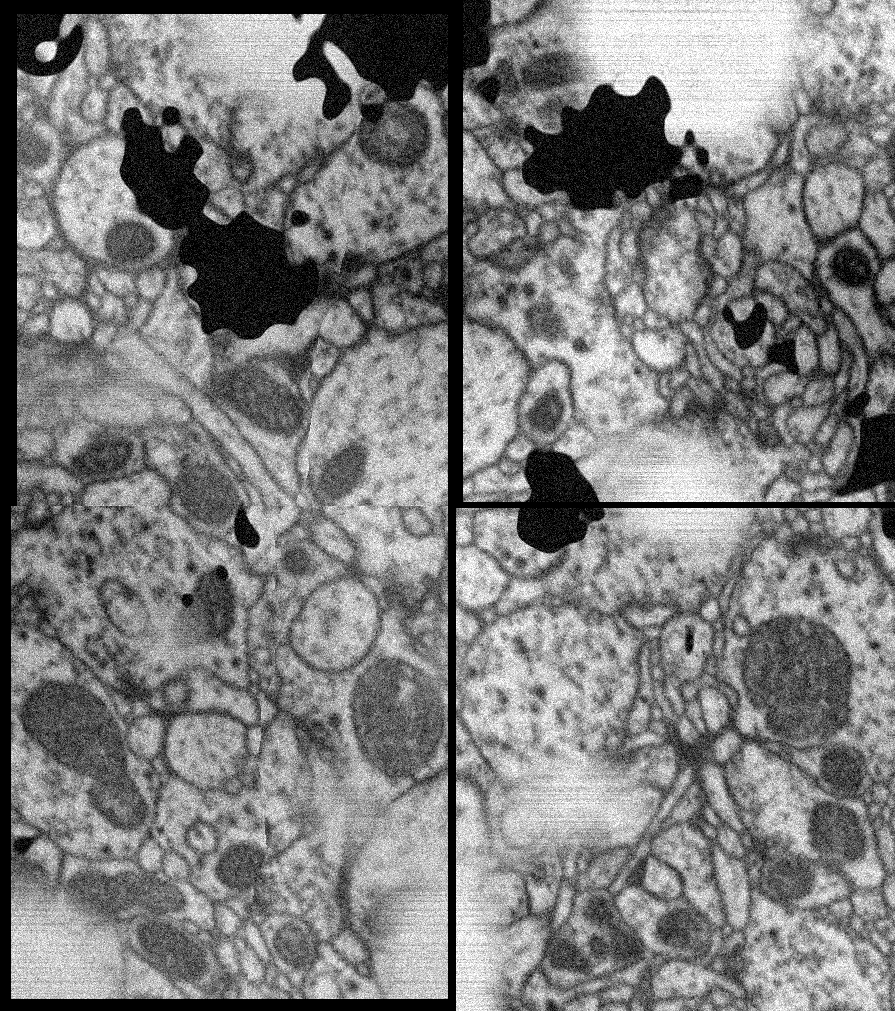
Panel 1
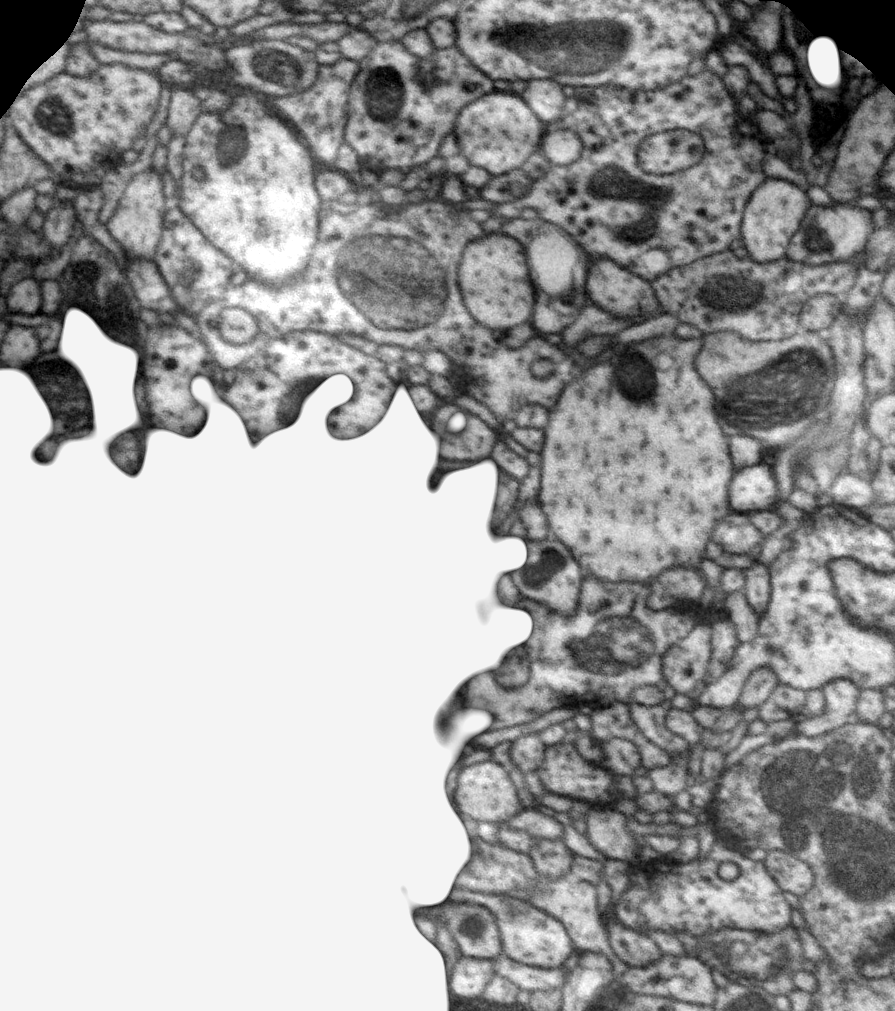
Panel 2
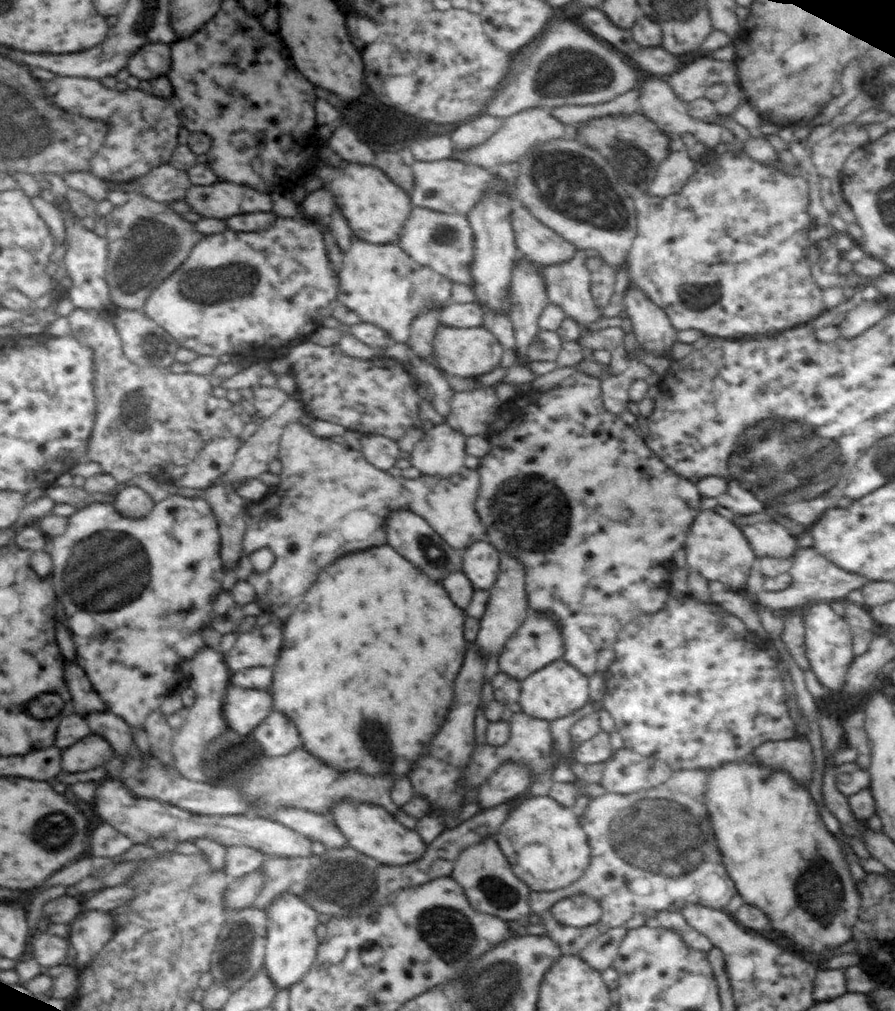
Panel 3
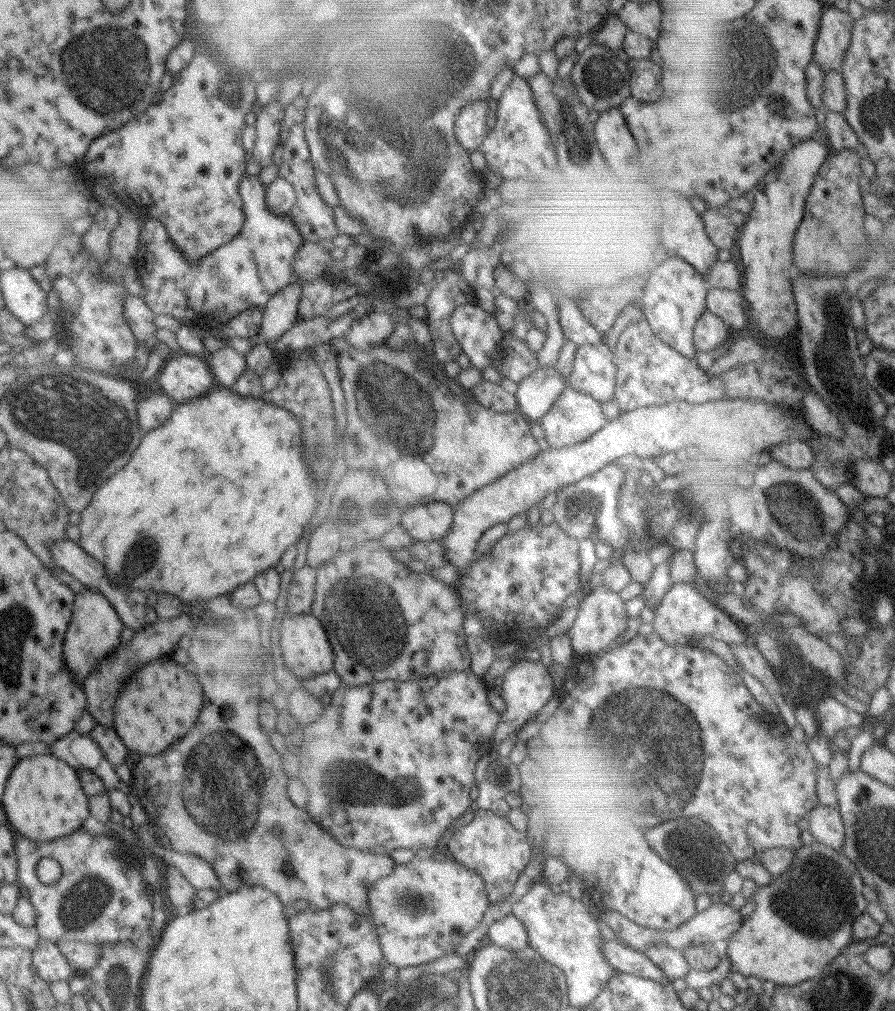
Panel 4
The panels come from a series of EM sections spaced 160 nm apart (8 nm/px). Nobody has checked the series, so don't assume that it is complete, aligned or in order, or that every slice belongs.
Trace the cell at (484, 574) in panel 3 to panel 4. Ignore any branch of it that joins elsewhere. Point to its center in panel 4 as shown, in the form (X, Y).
(430, 522)

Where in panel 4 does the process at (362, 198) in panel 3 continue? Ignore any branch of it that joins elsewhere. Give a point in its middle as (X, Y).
(675, 297)

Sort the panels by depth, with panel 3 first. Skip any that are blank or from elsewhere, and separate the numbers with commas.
3, 1, 2, 4

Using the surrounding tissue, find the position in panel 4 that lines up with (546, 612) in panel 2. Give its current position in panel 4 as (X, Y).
(395, 467)

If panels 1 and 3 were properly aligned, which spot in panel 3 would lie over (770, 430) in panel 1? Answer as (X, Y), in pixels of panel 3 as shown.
(563, 372)

